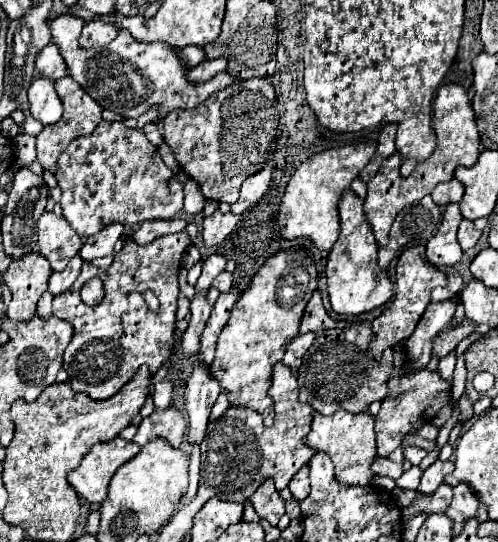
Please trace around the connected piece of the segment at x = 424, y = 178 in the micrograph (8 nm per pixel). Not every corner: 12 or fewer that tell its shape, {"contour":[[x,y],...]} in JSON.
{"contour":[[464,87],[434,101],[434,153],[408,179],[400,157],[368,183],[366,221],[378,245],[406,205],[458,165],[478,161],[480,135]]}

